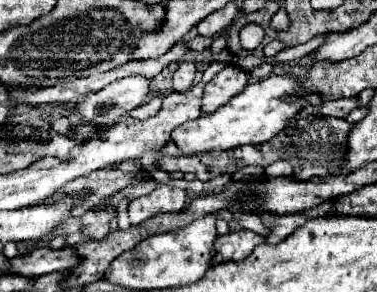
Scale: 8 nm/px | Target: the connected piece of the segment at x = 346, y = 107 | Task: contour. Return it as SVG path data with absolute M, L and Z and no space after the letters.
M358 97L333 100L333 102L325 102L324 104L321 104L321 106L319 106L319 114L323 114L323 116L337 116L337 118L343 118L343 116L347 116L347 114L358 106Z

